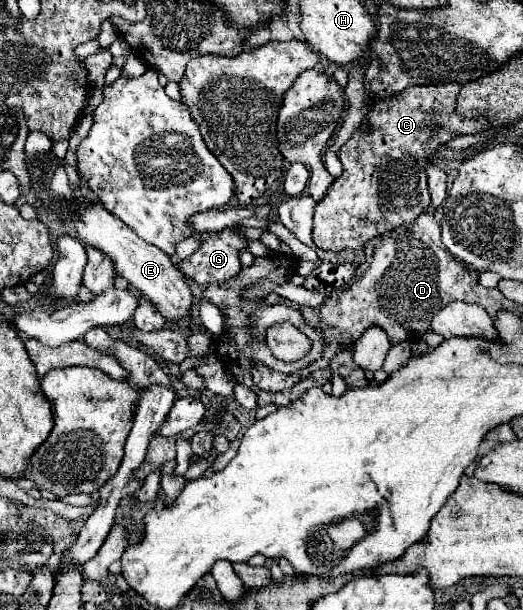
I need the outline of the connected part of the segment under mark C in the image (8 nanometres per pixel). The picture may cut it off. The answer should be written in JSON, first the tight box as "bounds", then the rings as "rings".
{"bounds":[313,83,487,251],"rings":[[[445,83],[445,85],[425,85],[425,87],[409,87],[403,93],[391,95],[387,99],[373,99],[377,105],[365,117],[369,123],[369,131],[357,129],[353,137],[341,147],[339,161],[343,163],[343,173],[329,187],[327,195],[315,205],[313,215],[313,243],[323,251],[343,251],[343,249],[363,249],[365,243],[373,237],[381,237],[397,227],[411,225],[421,213],[431,205],[425,165],[429,163],[429,153],[433,153],[439,145],[445,145],[449,139],[477,133],[487,127],[485,119],[467,119],[455,113],[455,99],[459,95],[461,85]]]}

